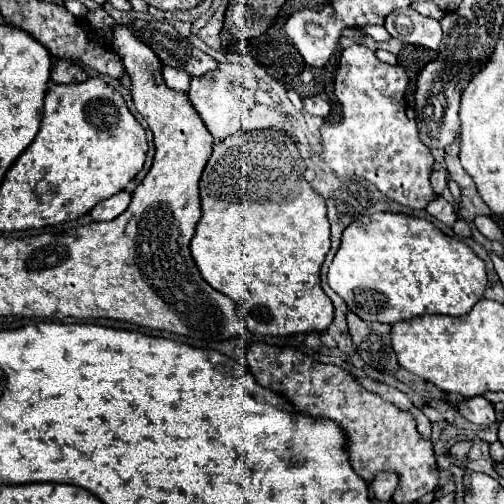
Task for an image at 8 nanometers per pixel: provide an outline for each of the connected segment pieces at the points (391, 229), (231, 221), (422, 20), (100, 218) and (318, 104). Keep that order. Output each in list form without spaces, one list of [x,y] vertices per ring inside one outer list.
[[[379,212],[361,224],[351,224],[341,238],[341,246],[329,266],[329,286],[345,300],[351,312],[367,322],[399,322],[423,314],[463,316],[481,298],[487,286],[485,262],[459,238],[449,238],[425,218]]]
[[[275,128],[271,130],[251,130],[251,132],[237,132],[235,136],[229,136],[227,140],[219,142],[213,146],[213,154],[203,170],[201,182],[201,210],[203,216],[197,224],[197,232],[191,240],[191,254],[195,258],[195,264],[201,272],[201,276],[221,294],[227,294],[235,304],[237,304],[237,314],[241,316],[241,320],[245,322],[245,326],[253,332],[253,334],[261,334],[261,336],[293,336],[293,334],[307,334],[307,332],[325,332],[329,328],[329,324],[333,322],[333,304],[331,298],[321,290],[319,284],[319,270],[321,264],[325,262],[325,256],[331,248],[329,244],[329,220],[327,220],[327,208],[325,208],[325,200],[323,196],[319,196],[311,184],[305,180],[305,164],[299,156],[299,148],[293,144],[293,140],[287,140],[287,136],[283,136],[283,132],[275,132]]]
[[[411,6],[393,10],[385,18],[385,28],[393,38],[401,38],[403,42],[425,46],[429,50],[439,50],[441,40],[439,22],[417,14],[417,10],[413,10]]]
[[[121,190],[119,194],[99,202],[93,210],[91,210],[91,218],[97,220],[97,222],[105,222],[105,220],[113,220],[117,218],[119,214],[123,214],[129,206],[129,200],[131,200],[131,194],[127,190]]]
[[[320,95],[309,96],[303,99],[303,110],[309,114],[326,118],[331,113],[332,104]]]

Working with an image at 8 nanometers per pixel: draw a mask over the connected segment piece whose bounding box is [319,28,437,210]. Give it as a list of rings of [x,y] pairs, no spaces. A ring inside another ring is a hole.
[[[355,28],[343,30],[343,36],[353,38],[353,46],[343,50],[334,80],[334,94],[341,102],[341,120],[337,124],[323,124],[321,158],[337,176],[361,176],[387,198],[423,210],[437,198],[429,184],[433,156],[419,140],[417,126],[405,114],[405,90],[409,78],[401,66],[391,66],[361,44],[363,34]]]

